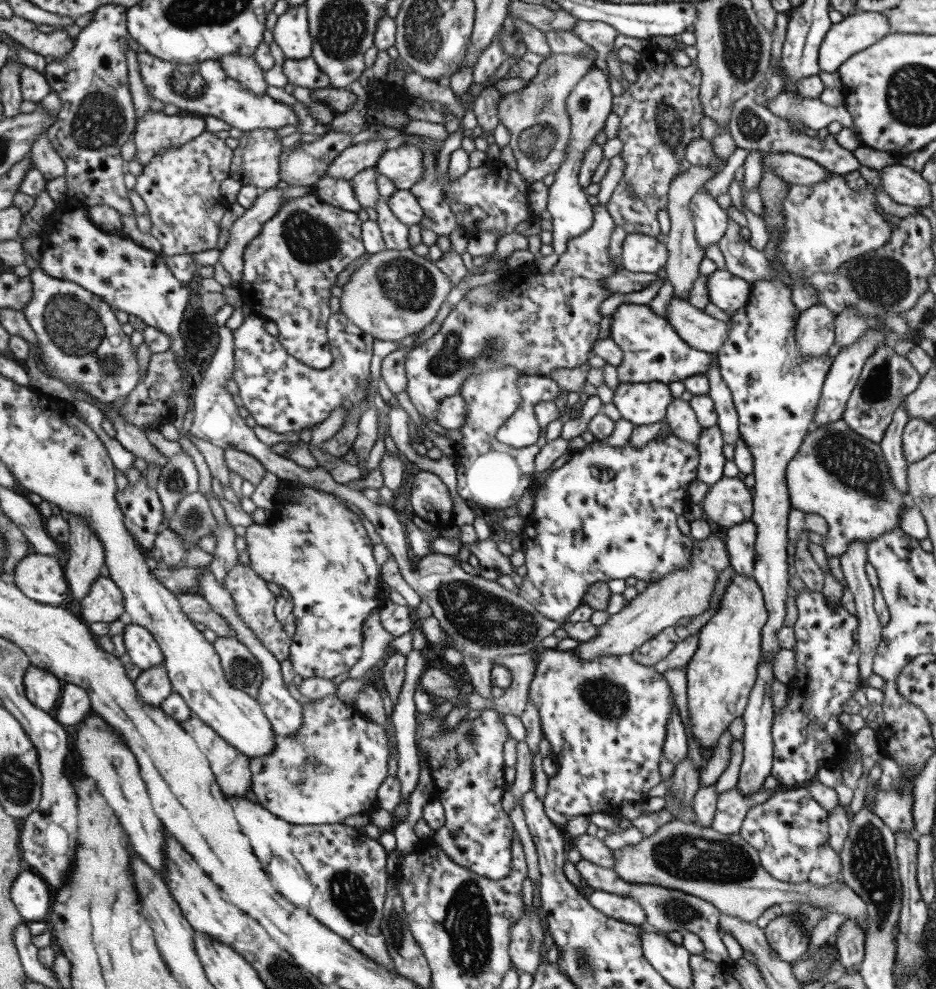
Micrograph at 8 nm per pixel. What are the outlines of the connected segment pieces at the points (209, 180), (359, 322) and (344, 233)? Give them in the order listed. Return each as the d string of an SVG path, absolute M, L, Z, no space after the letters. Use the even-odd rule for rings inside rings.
M205 131L201 136L191 140L191 142L181 145L181 147L173 147L173 149L167 149L167 151L162 152L162 154L156 154L156 157L143 168L142 173L136 177L136 192L143 198L146 206L149 210L149 215L153 221L153 228L150 234L152 234L162 245L161 253L169 257L174 257L175 255L193 255L195 252L203 252L203 250L213 250L219 242L219 232L221 232L221 220L225 216L225 206L221 206L221 184L223 180L227 180L231 176L232 172L232 162L234 159L235 150L225 144L225 140L221 140L220 136L214 131Z
M385 249L368 253L365 262L349 275L338 297L339 311L374 340L397 343L435 318L450 288L447 276L415 250Z
M314 194L288 200L260 230L260 233L244 250L243 278L239 289L244 303L254 314L270 320L278 327L278 338L284 343L285 349L295 355L307 366L317 370L332 366L333 356L329 356L329 344L325 338L325 322L329 316L327 300L329 290L335 282L335 276L349 262L359 258L365 252L359 234L361 221L357 213L341 210L331 206Z

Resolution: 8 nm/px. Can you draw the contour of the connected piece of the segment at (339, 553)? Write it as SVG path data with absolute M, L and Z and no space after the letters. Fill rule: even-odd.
M299 479L280 480L273 519L265 525L254 523L246 531L250 565L267 581L284 587L294 601L296 633L290 646L290 662L303 679L331 679L348 671L362 651L361 627L369 612L387 600L379 581L380 567L373 560L372 544L358 516L347 509L344 500L309 487Z

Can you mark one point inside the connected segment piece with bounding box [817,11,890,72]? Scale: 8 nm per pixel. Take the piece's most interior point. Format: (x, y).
(858, 31)

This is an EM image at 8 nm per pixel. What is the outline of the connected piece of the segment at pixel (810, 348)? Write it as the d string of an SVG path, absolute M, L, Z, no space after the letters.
M817 304L800 311L793 338L801 360L817 358L827 353L835 341L835 315L832 310Z

